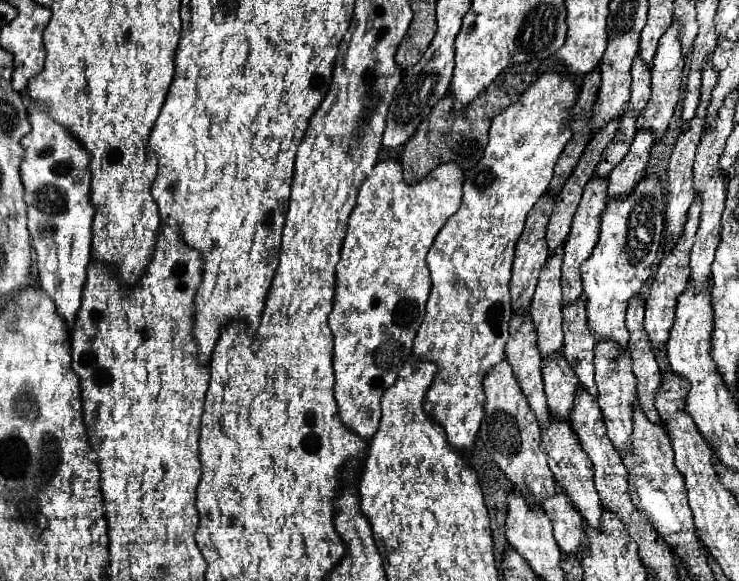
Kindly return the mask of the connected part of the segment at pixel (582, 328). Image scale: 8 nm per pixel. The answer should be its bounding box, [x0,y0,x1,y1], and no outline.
[564,296,596,398]

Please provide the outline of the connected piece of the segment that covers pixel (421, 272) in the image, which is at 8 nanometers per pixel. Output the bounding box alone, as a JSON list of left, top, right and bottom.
[328,158,464,440]

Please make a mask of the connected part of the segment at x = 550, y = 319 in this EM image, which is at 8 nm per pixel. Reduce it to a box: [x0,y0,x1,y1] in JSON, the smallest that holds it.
[530,246,562,358]

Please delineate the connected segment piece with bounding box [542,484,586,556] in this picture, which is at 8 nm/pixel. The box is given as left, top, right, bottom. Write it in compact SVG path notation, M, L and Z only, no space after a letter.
M558 484L554 496L542 500L542 508L554 524L554 538L560 550L566 554L580 556L582 544L586 544L586 534L582 532L582 516L578 516L578 512L570 508L570 500L566 500L562 492L558 492Z

